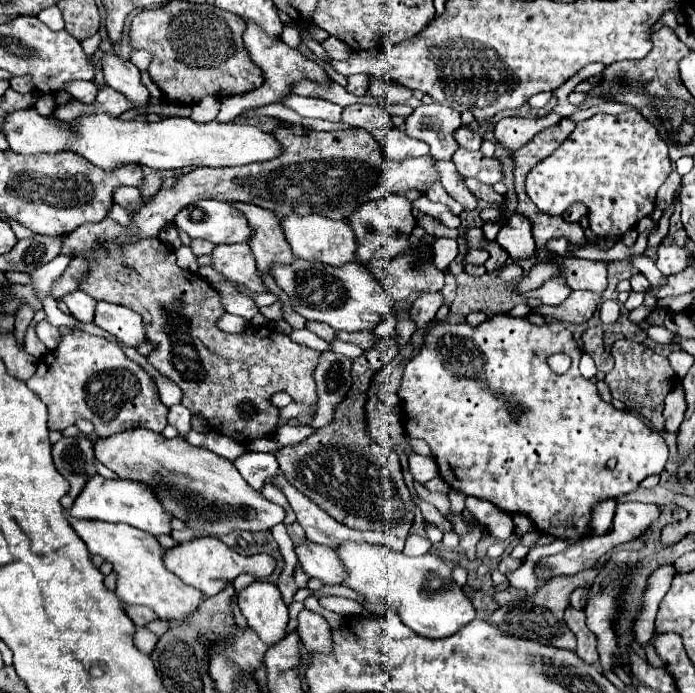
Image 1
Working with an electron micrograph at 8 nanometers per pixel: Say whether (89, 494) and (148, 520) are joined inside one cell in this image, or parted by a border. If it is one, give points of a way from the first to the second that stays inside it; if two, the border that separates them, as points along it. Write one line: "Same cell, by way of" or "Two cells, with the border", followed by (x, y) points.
Same cell, by way of (136, 502)

